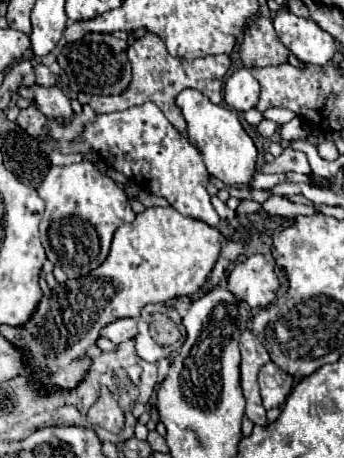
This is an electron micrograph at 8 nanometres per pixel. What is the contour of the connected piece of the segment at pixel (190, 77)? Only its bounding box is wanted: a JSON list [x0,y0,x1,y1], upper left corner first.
[90,32,230,132]

